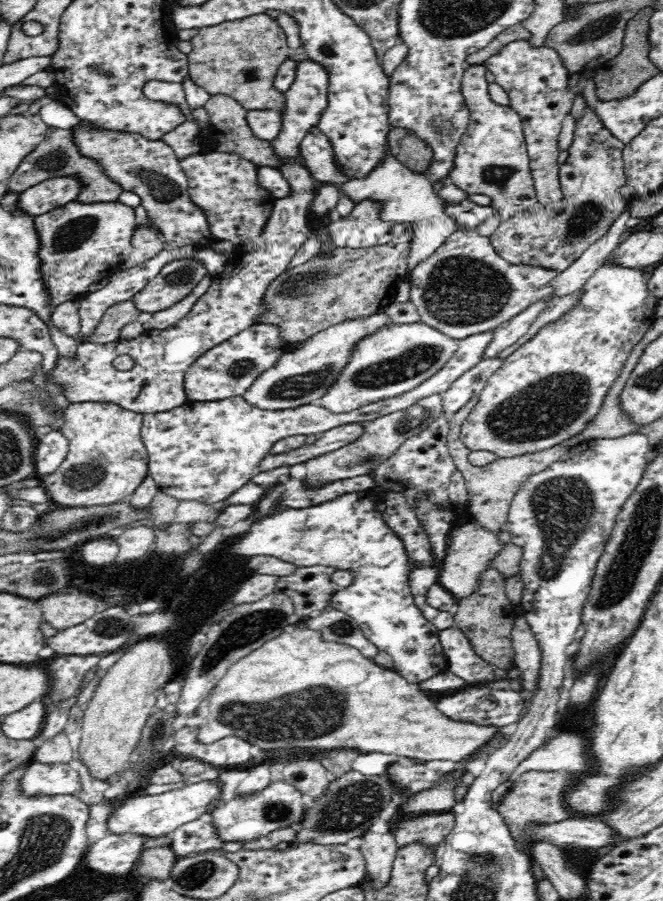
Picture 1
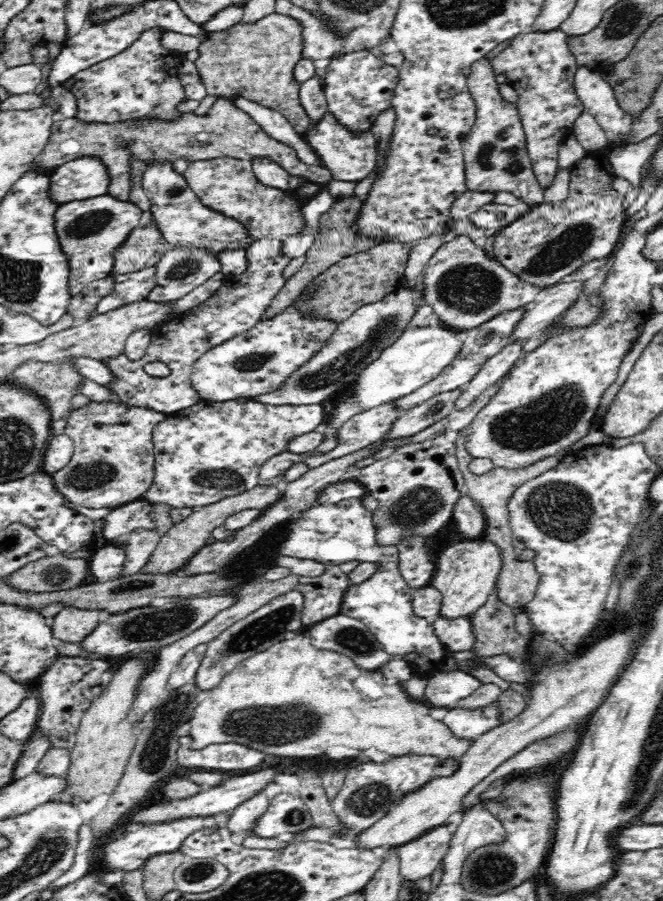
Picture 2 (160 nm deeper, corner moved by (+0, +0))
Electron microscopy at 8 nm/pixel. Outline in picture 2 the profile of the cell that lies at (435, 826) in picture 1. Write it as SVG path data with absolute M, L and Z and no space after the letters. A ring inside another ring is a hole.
M442 825L433 828L416 840L396 847L401 878L416 882L430 877L447 856L455 828Z

